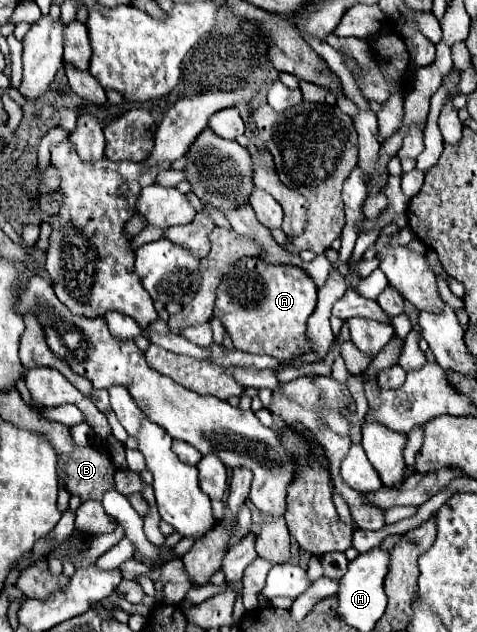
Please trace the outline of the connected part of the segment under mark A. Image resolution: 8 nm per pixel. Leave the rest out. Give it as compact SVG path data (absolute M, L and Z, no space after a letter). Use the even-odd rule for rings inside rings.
M243 257L223 277L213 317L225 325L235 349L271 355L281 363L289 363L311 351L311 343L307 343L307 319L315 303L317 287L299 267L269 265L255 257Z

